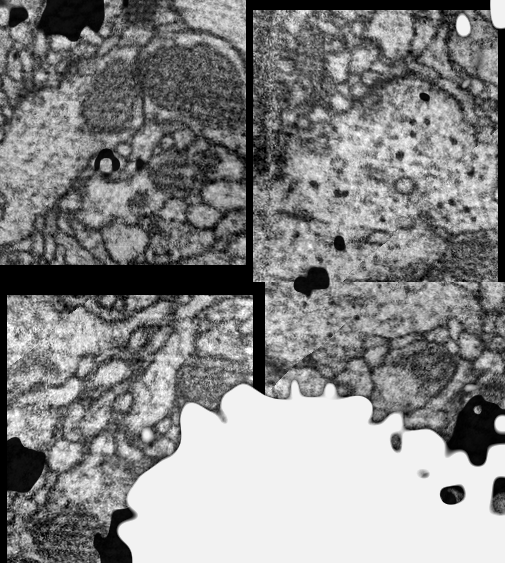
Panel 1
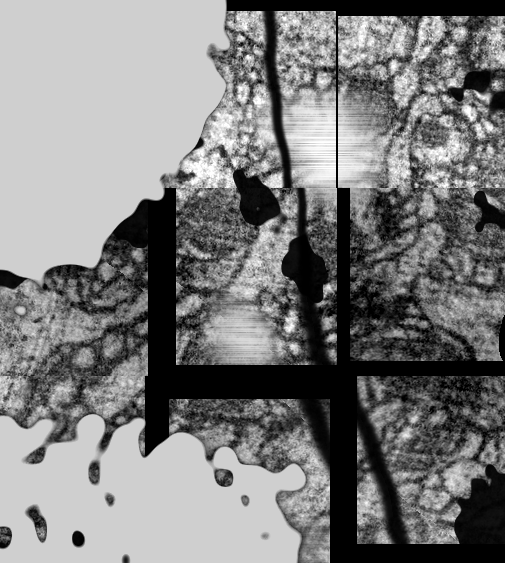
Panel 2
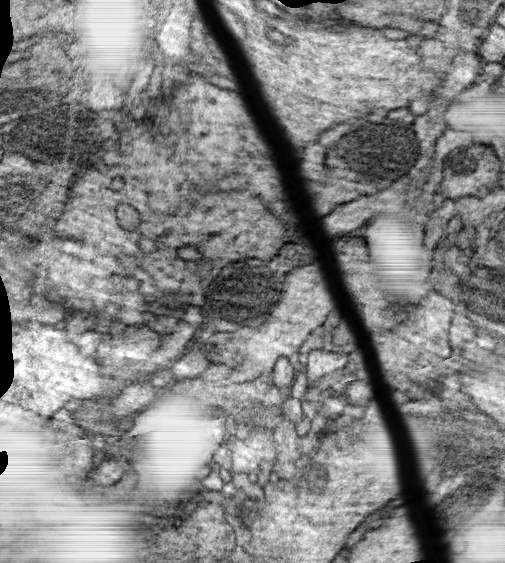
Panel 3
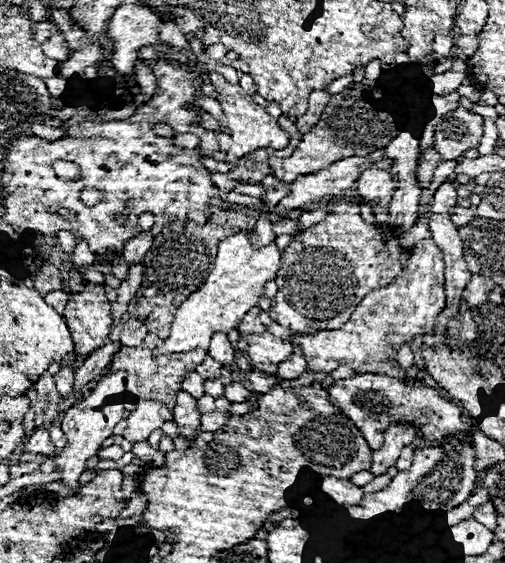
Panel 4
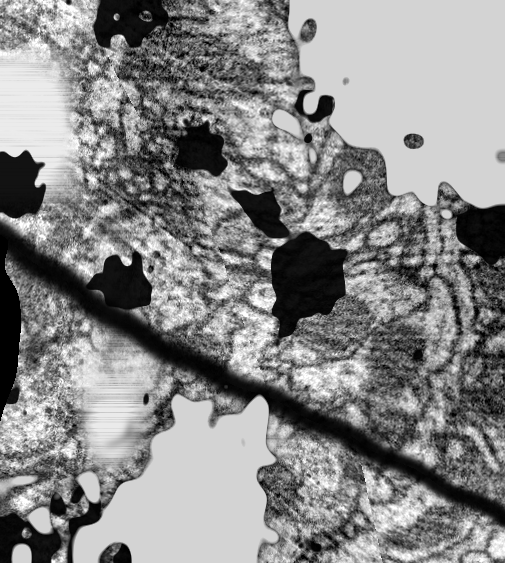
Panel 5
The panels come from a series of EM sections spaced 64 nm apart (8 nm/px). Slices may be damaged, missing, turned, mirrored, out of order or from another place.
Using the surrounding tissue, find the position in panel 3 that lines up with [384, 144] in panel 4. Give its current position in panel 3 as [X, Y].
[394, 183]

